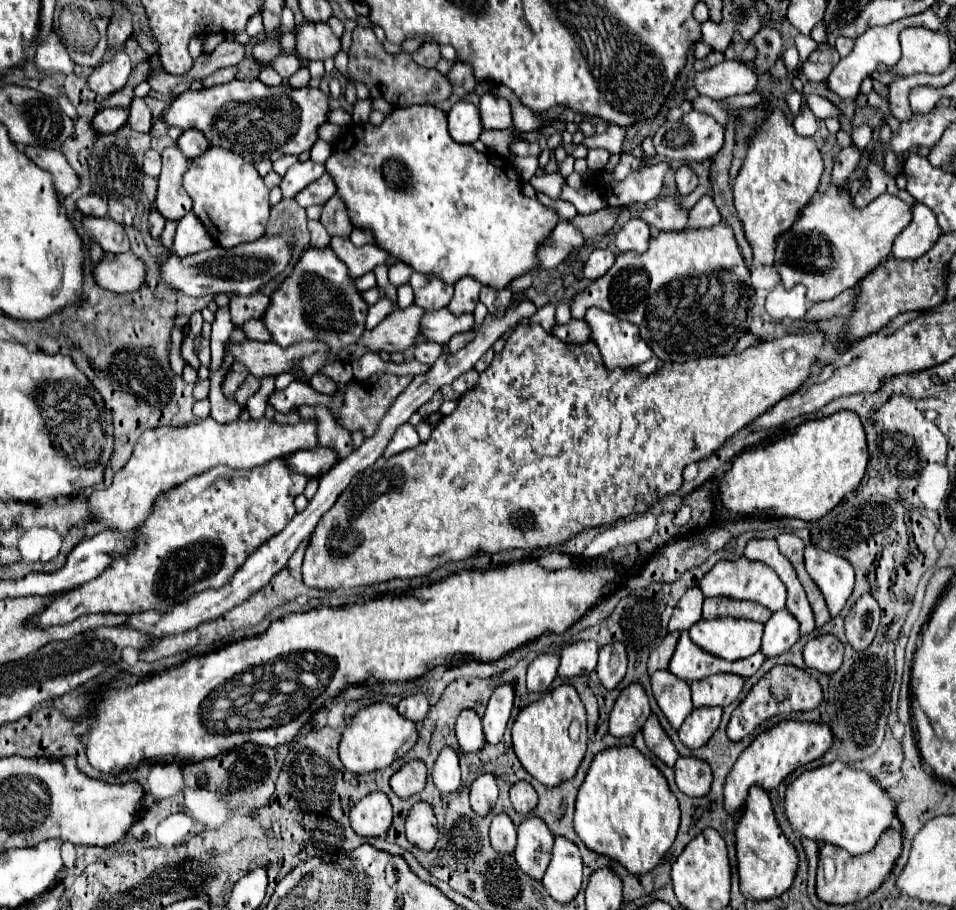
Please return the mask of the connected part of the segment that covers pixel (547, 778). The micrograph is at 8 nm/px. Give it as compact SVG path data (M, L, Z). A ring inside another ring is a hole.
M562 684L544 694L538 702L528 704L512 726L512 744L524 770L532 774L532 778L536 778L540 784L556 786L570 780L576 774L576 768L580 766L580 760L586 752L586 710L576 688L572 684ZM572 720L578 720L582 726L578 742L572 742L568 736Z

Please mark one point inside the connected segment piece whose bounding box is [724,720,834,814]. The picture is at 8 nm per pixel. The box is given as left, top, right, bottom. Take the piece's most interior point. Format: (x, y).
(773, 755)

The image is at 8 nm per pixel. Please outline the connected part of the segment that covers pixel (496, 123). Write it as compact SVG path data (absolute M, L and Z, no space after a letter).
M486 92L480 98L478 110L480 110L484 128L498 128L498 130L512 128L512 114L510 114L510 104L506 98Z

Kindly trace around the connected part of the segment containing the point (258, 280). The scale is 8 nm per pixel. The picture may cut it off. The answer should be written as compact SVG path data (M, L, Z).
M280 234L274 238L260 238L250 244L240 244L236 248L220 248L214 246L210 250L190 254L190 256L174 256L166 254L160 262L160 282L170 286L172 290L180 290L186 296L206 296L206 294L242 294L248 296L256 292L270 278L280 274L290 260L290 234Z

